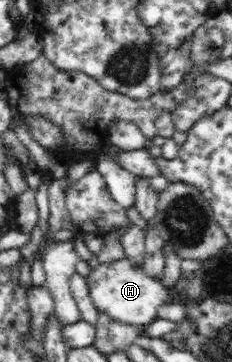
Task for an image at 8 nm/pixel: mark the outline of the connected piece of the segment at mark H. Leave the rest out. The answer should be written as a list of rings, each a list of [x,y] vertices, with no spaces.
[[[128,258],[101,263],[89,273],[87,278],[88,294],[97,311],[104,310],[106,315],[118,322],[134,326],[144,326],[158,317],[158,309],[168,304],[168,290],[161,278],[152,278],[142,266],[136,266]]]

